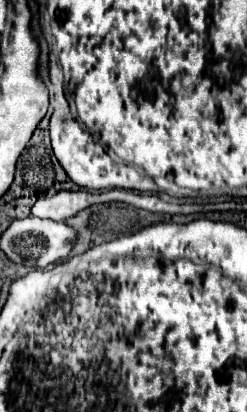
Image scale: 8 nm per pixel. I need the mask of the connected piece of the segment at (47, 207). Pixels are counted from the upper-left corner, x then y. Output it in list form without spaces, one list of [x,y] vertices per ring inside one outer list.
[[[78,190],[78,192],[56,192],[50,198],[40,198],[32,206],[32,214],[40,218],[52,218],[52,220],[68,220],[80,210],[98,204],[98,202],[118,202],[118,192],[88,192],[88,190]]]

